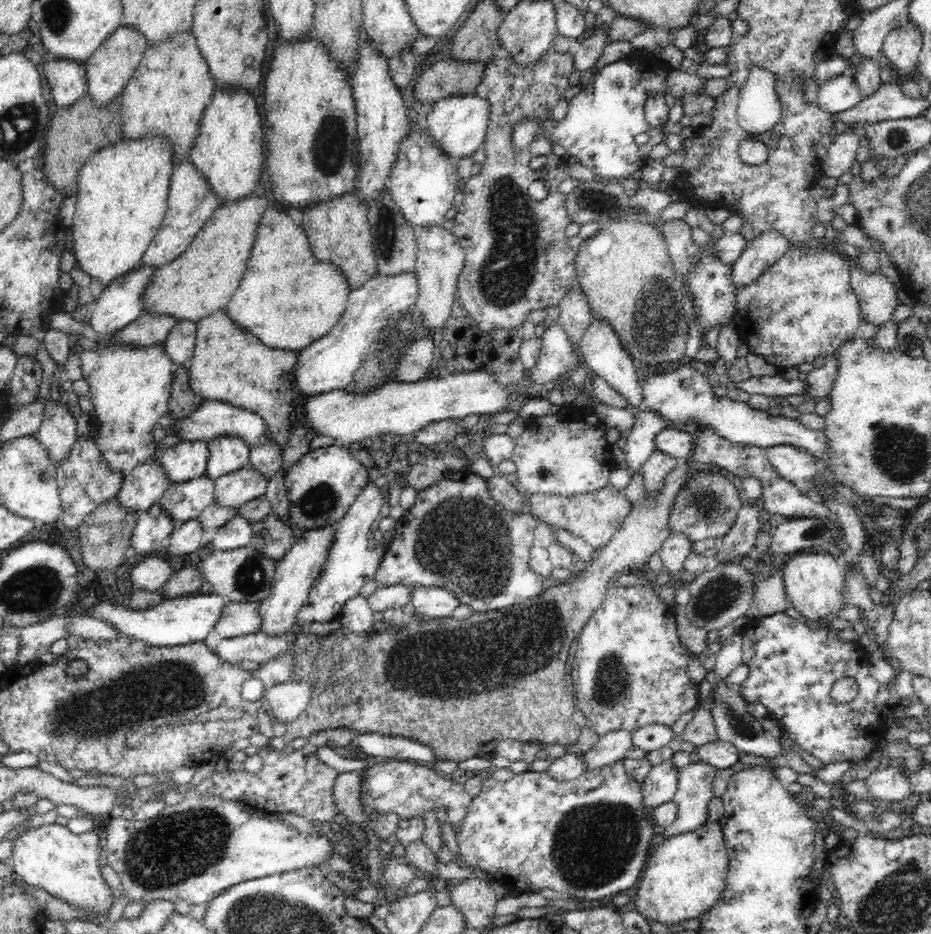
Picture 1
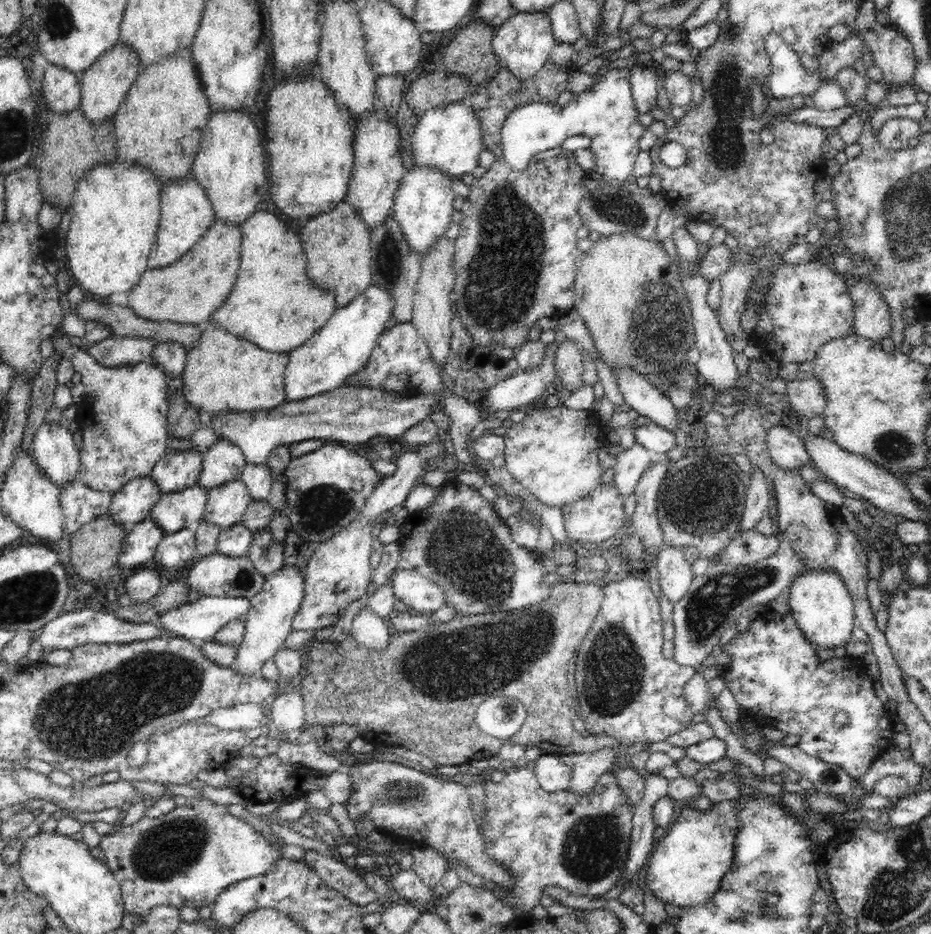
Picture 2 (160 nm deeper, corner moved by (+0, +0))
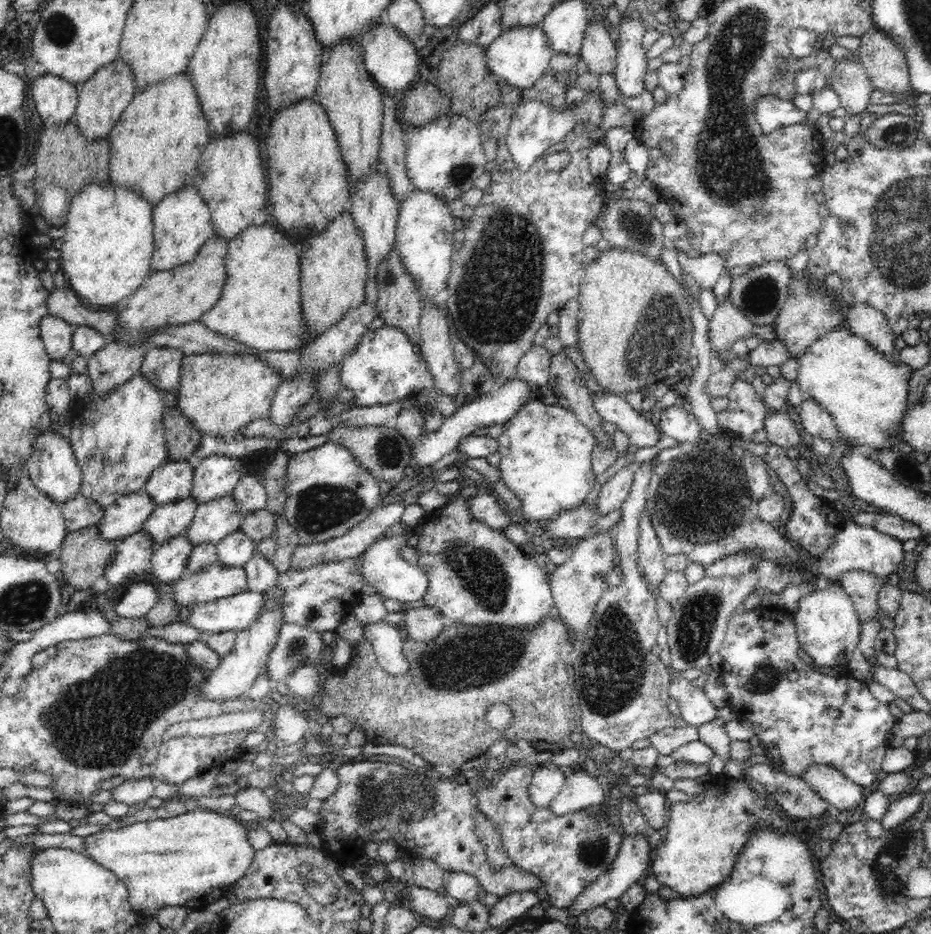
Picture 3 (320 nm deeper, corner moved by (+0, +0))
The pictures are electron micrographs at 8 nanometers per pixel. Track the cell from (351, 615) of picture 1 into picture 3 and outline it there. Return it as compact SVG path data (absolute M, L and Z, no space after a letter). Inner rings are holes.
M382 620L377 624L364 625L362 628L364 639L372 644L382 671L396 677L406 675L410 671L410 662L403 652L406 637L400 626L390 626Z

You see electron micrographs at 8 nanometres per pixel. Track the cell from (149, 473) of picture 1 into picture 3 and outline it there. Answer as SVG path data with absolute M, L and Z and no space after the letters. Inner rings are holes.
M145 489L132 494L122 494L114 504L104 509L104 514L97 524L99 535L106 540L120 541L136 534L143 530L155 506Z

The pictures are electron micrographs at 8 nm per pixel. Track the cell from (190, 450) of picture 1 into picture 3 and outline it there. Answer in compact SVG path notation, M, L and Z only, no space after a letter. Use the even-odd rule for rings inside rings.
M193 459L168 460L154 470L144 488L154 504L168 504L190 496L195 462Z

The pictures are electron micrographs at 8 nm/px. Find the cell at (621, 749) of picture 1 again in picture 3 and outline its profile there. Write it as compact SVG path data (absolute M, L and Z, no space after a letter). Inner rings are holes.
M575 767L568 770L559 795L550 801L549 809L556 816L562 816L603 802L604 789L596 781L596 776Z

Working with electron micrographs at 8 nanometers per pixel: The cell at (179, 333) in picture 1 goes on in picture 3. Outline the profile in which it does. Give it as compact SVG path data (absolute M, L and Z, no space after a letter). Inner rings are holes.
M149 347L140 374L159 391L176 391L181 379L183 352L168 347Z

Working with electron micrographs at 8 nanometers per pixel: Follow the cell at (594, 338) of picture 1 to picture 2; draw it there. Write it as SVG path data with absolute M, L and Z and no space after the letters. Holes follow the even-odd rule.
M627 366L616 368L612 373L626 404L631 409L646 416L649 422L654 422L670 432L674 433L681 428L678 409L674 408L664 390L650 385L644 375Z

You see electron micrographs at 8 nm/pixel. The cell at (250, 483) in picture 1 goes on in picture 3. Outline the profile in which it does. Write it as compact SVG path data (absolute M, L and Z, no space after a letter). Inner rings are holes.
M228 494L218 500L198 503L192 524L184 533L193 546L217 545L227 534L240 530L243 518L239 505Z

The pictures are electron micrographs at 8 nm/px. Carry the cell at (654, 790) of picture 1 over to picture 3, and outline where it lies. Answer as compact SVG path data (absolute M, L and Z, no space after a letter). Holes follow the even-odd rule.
M632 834L632 836L625 836L623 838L620 850L616 855L616 858L609 864L609 869L597 878L591 885L588 885L586 890L580 893L580 896L574 900L574 904L570 907L563 908L567 914L572 916L580 916L580 914L587 913L601 905L605 905L608 900L618 900L620 896L628 890L631 884L634 884L640 880L640 876L644 874L644 870L648 868L650 864L650 851L652 848L648 844L648 836L643 834Z

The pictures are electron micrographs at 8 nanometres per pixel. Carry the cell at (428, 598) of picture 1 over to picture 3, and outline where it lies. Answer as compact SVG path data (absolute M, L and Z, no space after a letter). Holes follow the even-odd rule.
M404 525L404 527L408 530L404 534L379 539L359 556L365 588L372 588L375 594L401 603L423 600L428 588L428 577L424 571L417 564L410 563L403 554L408 538L414 534L410 526Z

